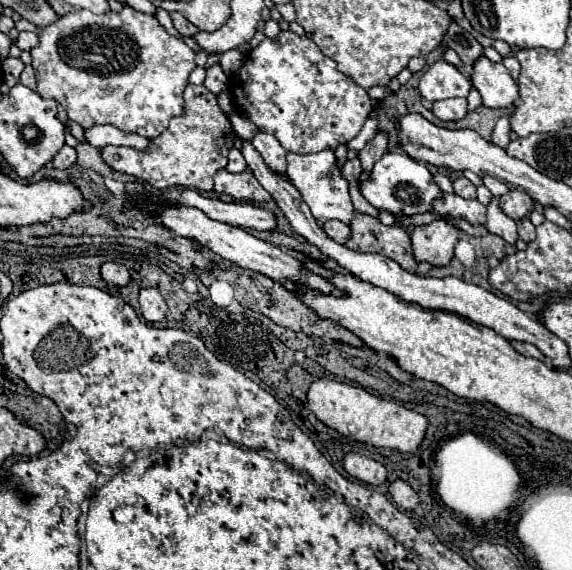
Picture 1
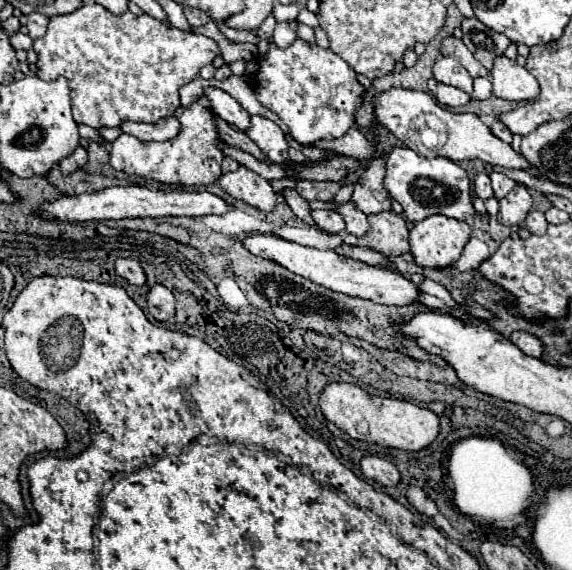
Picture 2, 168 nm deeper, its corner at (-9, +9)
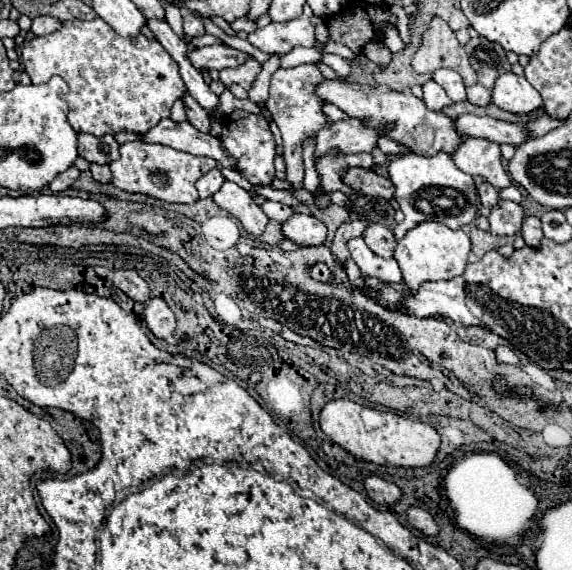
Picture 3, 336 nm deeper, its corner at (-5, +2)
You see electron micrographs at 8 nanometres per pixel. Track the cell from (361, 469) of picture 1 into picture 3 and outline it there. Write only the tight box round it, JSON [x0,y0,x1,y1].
[365,475,401,505]

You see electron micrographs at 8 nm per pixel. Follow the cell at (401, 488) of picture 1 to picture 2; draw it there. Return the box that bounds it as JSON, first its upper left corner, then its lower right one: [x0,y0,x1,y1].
[407,486,437,518]

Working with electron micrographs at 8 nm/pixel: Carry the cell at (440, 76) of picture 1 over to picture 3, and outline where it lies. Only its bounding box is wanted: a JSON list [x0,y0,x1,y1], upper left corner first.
[433,69,465,103]

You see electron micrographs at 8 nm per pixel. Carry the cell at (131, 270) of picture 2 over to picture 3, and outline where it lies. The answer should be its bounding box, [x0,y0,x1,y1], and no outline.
[113,269,149,303]

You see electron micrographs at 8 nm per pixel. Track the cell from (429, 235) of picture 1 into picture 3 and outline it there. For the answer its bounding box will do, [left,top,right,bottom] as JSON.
[395,221,471,293]

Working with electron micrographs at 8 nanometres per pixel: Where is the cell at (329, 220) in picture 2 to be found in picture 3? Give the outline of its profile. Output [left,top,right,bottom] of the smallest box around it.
[283,215,327,245]

